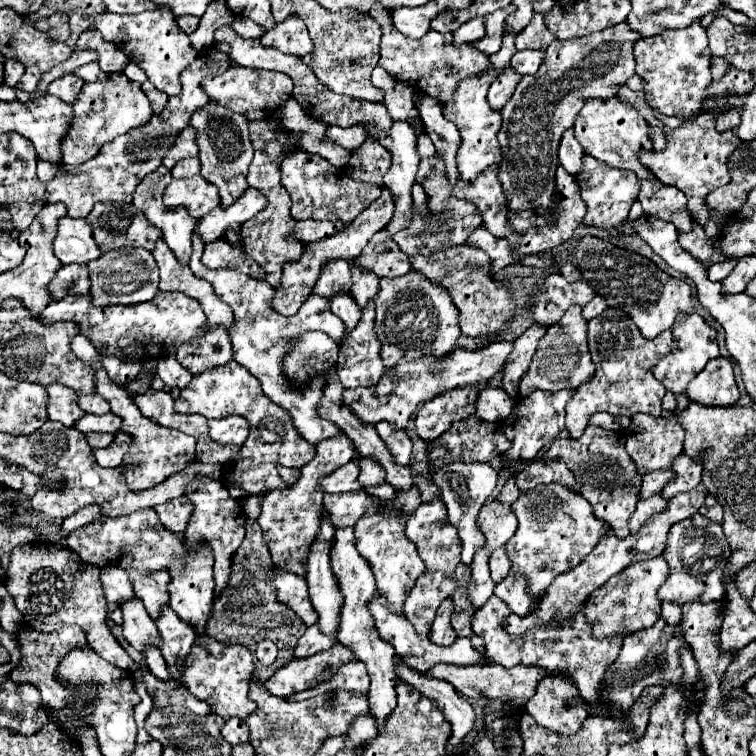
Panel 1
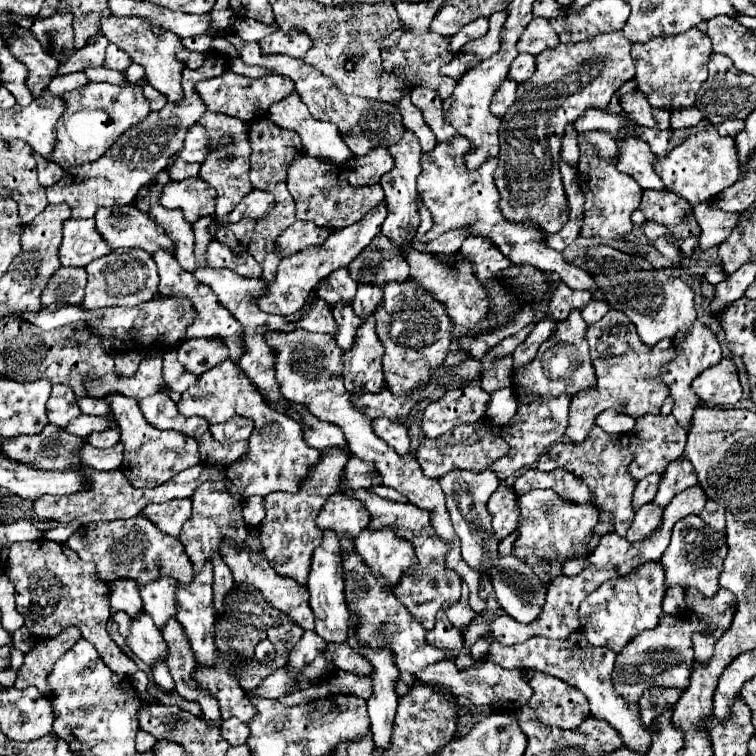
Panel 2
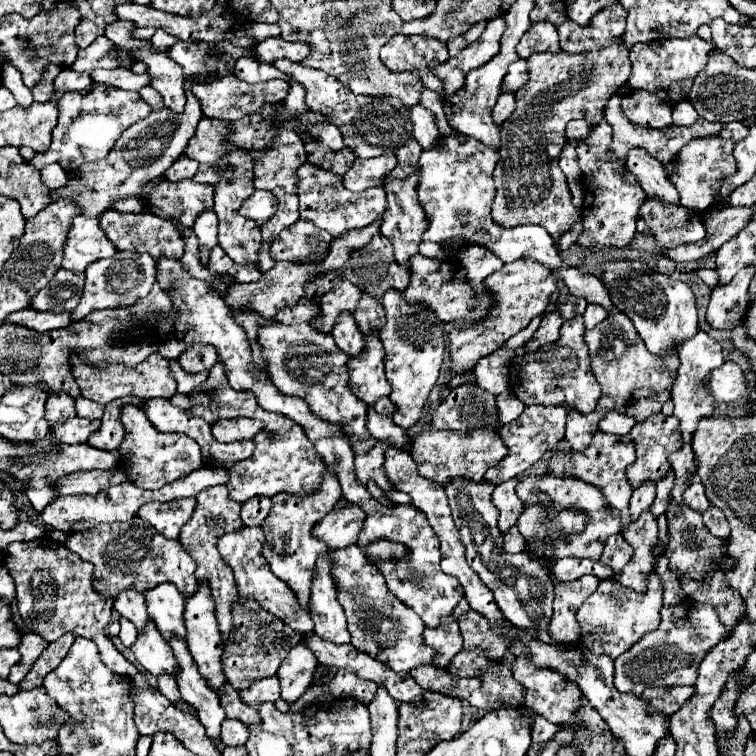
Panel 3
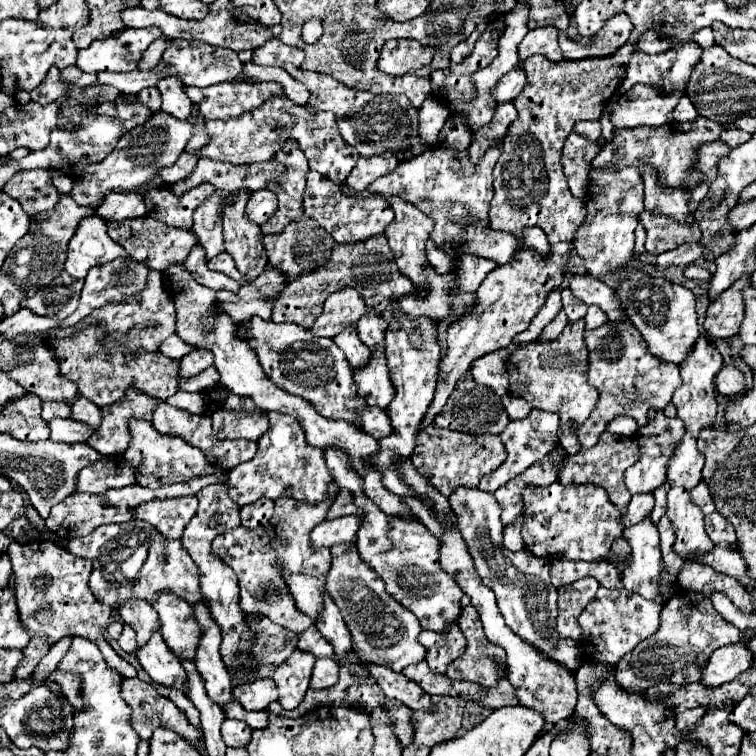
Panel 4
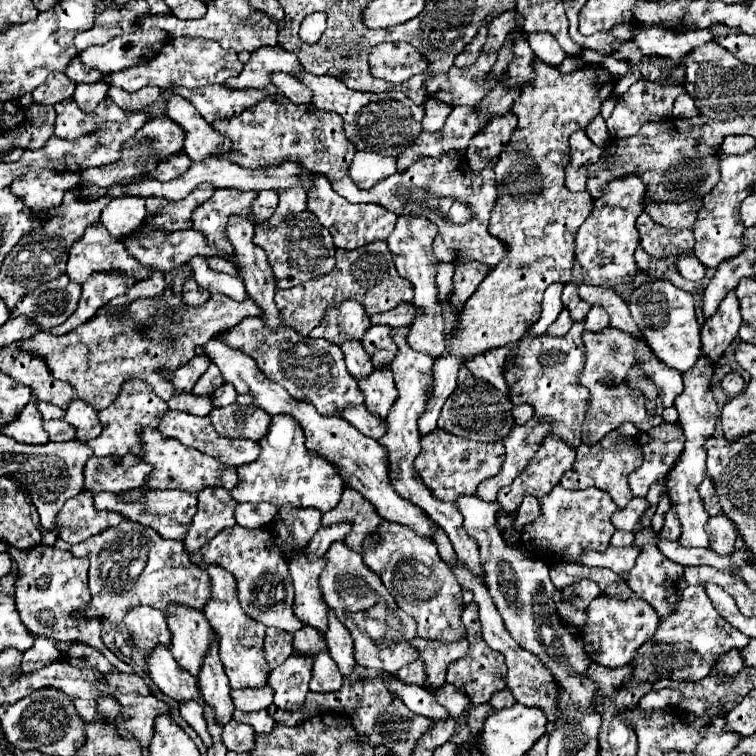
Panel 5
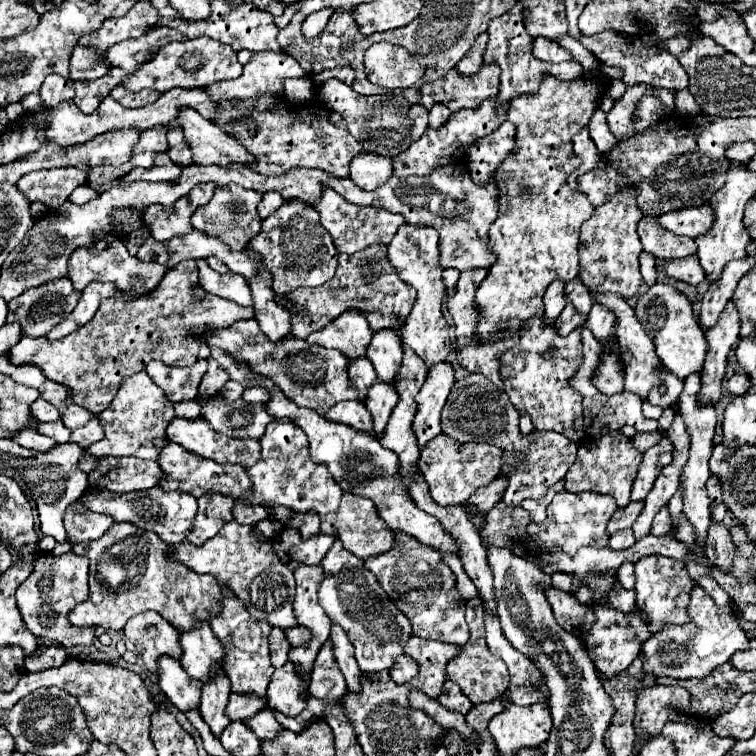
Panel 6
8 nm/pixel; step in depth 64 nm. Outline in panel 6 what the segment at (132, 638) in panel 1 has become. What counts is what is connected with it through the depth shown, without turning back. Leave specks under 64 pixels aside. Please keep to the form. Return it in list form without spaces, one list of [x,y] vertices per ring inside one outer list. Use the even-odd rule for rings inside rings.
[[[172,656],[158,658],[158,688],[168,696],[168,700],[186,712],[188,708],[196,708],[200,704],[202,682],[190,678],[182,666]]]

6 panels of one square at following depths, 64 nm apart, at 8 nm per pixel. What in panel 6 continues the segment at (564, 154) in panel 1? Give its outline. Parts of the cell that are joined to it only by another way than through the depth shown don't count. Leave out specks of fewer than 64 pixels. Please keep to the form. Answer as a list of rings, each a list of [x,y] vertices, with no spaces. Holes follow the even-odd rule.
[[[598,108],[596,112],[594,112],[594,116],[592,116],[592,120],[590,120],[590,124],[588,124],[588,132],[590,132],[590,138],[594,140],[594,144],[596,144],[596,148],[604,154],[604,152],[608,152],[608,150],[612,150],[612,146],[618,142],[614,136],[612,136],[612,132],[608,130],[608,124],[606,124],[606,114]]]

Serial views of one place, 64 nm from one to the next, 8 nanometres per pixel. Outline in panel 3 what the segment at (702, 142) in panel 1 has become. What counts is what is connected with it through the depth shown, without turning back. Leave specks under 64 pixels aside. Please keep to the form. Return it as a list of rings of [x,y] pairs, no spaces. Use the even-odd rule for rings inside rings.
[[[706,136],[706,138],[694,138],[690,140],[672,160],[672,174],[668,174],[668,180],[676,186],[680,192],[680,204],[692,210],[706,210],[718,190],[722,188],[724,180],[736,174],[736,158],[732,156],[734,142],[724,140],[720,136]]]

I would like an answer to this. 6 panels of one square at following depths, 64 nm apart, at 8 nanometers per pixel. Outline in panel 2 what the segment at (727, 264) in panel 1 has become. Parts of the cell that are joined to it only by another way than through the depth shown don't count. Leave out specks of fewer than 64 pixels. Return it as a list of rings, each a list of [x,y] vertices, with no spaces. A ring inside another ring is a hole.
[[[716,264],[716,266],[708,266],[706,268],[706,272],[704,272],[704,278],[710,282],[710,284],[718,284],[718,282],[722,282],[724,278],[726,278],[726,272],[724,272],[724,268],[720,266],[720,264]]]

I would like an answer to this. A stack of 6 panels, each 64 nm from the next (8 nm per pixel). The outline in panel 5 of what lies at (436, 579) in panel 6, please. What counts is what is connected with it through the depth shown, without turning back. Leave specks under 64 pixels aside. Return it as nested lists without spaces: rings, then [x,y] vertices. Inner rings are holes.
[[[382,518],[378,528],[364,538],[362,558],[364,564],[380,576],[382,584],[388,588],[396,604],[404,608],[408,616],[418,620],[418,636],[444,642],[452,642],[466,636],[460,620],[460,614],[464,610],[462,588],[452,576],[452,572],[444,568],[444,560],[440,558],[436,542],[432,538],[424,538],[408,526]],[[416,562],[424,568],[406,568],[408,564]]]

